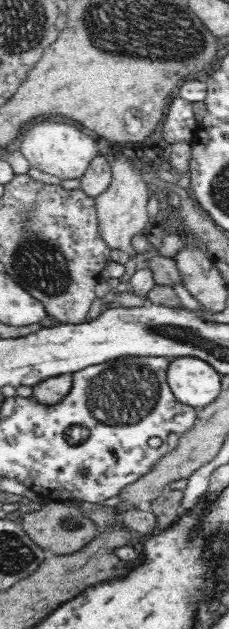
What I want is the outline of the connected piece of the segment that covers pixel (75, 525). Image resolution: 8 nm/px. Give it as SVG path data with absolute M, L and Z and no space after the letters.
M61 500L60 502L44 502L39 511L29 511L18 514L16 520L25 530L25 533L41 549L53 556L69 555L79 551L86 546L99 533L100 528L94 521L85 515L80 515L78 509L74 508L70 501Z

